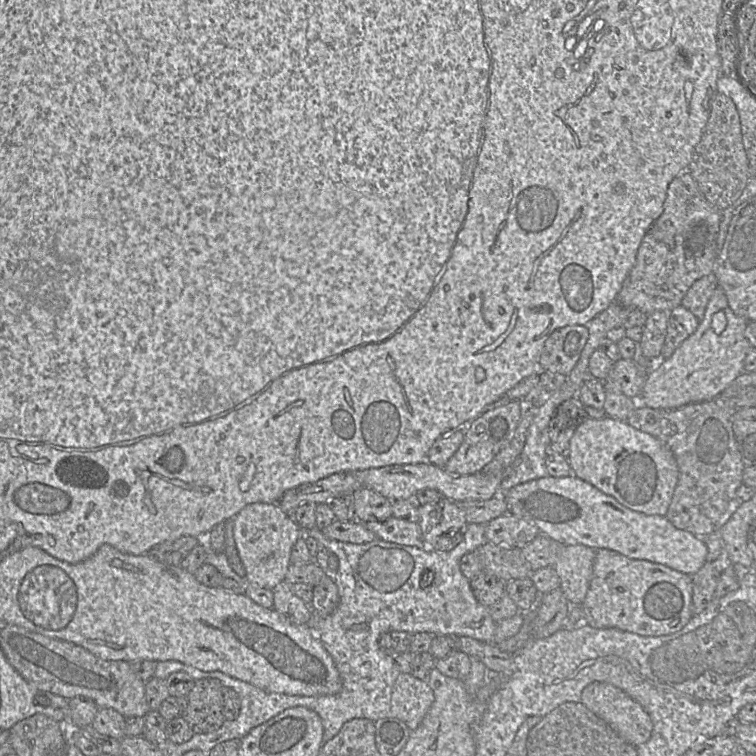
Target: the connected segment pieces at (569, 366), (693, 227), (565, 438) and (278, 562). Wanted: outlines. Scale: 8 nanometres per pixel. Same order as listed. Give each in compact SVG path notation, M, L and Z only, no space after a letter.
M585 325L556 329L544 343L539 370L568 375L577 364L587 339L588 329Z
M689 171L673 179L667 189L663 212L644 235L635 264L615 302L646 315L657 311L670 312L681 305L691 285L713 273L722 211L706 199Z
M577 396L563 402L554 411L549 422L548 433L550 446L557 453L567 458L569 442L576 428L587 418L585 406Z
M252 503L241 509L234 519L233 535L238 555L246 570L247 584L273 589L285 580L291 550L303 531L277 503Z

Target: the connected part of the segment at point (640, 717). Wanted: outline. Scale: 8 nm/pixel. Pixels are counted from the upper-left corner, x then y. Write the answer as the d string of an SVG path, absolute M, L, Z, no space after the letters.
M595 681L588 684L581 693L580 702L605 721L623 740L637 747L646 743L653 731L653 722L644 708L622 689Z

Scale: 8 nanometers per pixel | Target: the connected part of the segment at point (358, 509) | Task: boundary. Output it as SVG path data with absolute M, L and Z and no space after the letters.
M368 488L353 492L355 520L367 523L385 521L392 516L392 502L388 498Z

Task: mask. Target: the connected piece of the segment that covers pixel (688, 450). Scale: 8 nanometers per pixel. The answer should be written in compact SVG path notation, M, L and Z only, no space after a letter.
M715 400L692 403L673 410L652 409L638 403L626 420L631 427L655 437L673 453L679 478L665 517L677 529L697 537L718 535L719 530L742 502L737 497L737 489L742 484L745 466L732 429L732 412Z

